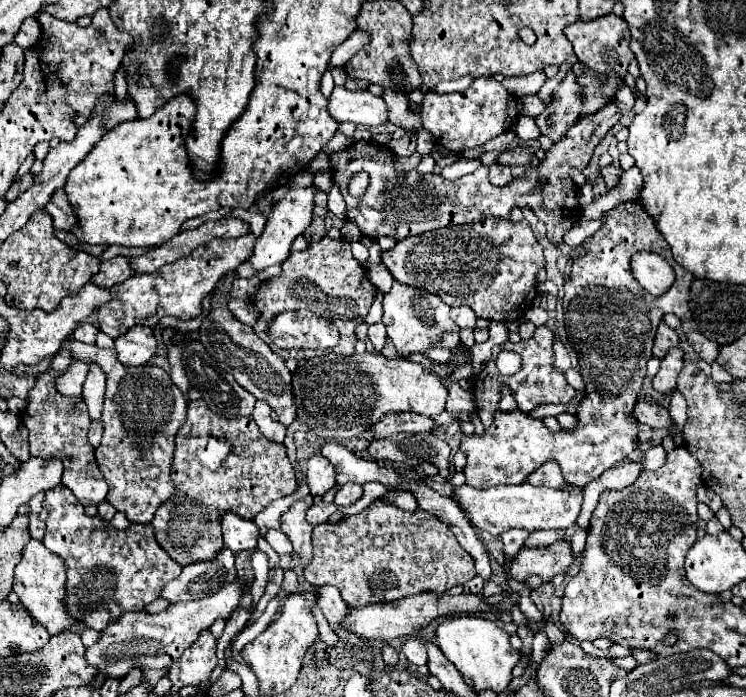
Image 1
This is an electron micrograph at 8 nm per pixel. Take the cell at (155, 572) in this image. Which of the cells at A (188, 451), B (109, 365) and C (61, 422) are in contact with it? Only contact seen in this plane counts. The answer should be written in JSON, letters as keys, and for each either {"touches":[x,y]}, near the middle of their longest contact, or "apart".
{"A":{"touches":[163,548]},"B":{"touches":[140,523]},"C":{"touches":[73,494]}}

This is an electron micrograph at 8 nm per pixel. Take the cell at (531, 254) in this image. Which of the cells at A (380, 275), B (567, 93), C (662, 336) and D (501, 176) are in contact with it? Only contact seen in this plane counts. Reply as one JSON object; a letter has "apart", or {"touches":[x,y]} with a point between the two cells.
{"A":{"touches":[388,269]},"B":"apart","C":"apart","D":"apart"}

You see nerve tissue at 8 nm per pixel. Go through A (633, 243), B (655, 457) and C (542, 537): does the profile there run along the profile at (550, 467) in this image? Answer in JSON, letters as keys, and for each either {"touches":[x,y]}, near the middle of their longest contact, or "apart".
{"A":{"touches":[543,463]},"B":"apart","C":"apart"}

